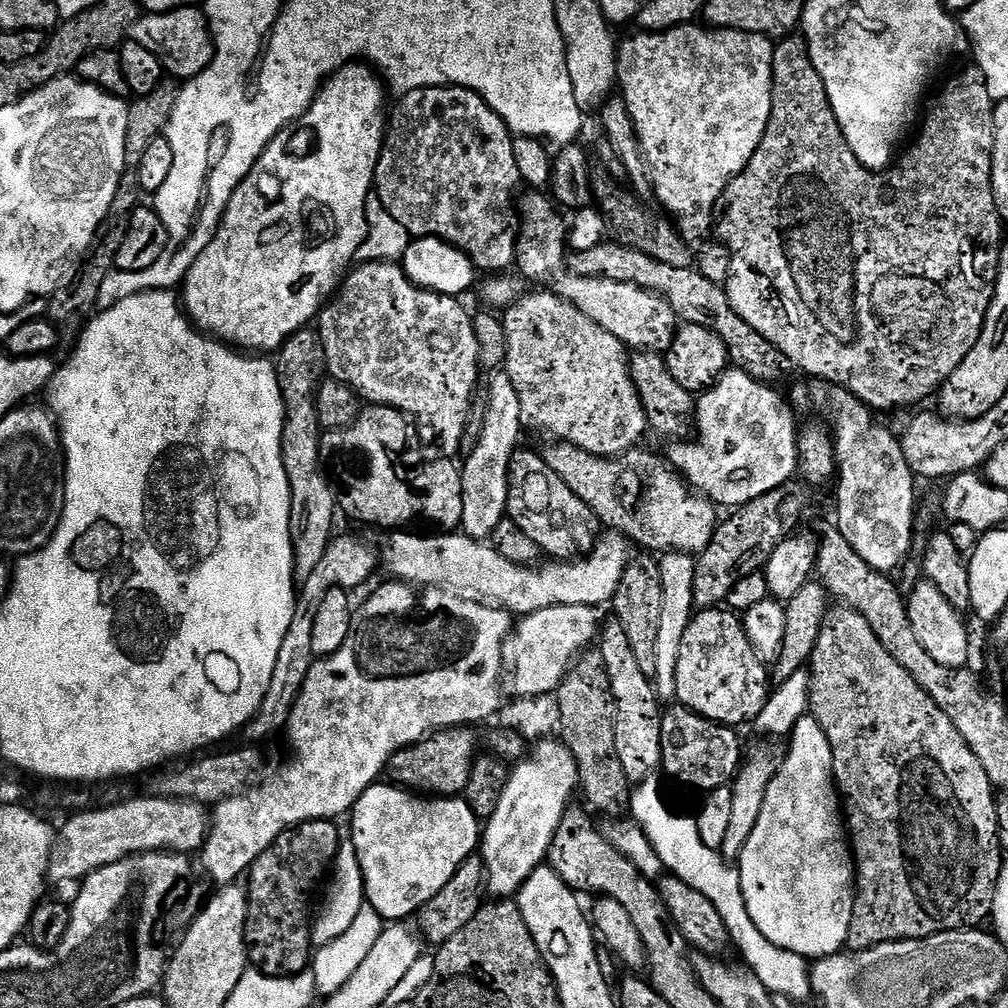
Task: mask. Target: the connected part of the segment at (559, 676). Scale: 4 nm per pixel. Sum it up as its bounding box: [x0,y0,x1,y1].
[506,604,597,697]

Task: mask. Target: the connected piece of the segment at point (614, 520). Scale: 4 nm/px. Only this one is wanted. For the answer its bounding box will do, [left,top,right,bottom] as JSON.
[542,442,717,554]

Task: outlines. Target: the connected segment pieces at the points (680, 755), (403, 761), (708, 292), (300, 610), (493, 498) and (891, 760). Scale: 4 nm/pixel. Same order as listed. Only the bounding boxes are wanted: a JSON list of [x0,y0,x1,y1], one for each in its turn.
[[662,706,742,794],[390,726,478,798],[568,242,794,382],[242,535,379,742],[460,375,524,541],[810,607,1006,952]]

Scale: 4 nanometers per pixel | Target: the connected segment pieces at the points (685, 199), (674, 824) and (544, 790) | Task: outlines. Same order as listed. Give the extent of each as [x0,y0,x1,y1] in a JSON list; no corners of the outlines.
[[618,23,774,242],[630,778,813,1000],[482,738,580,898]]

